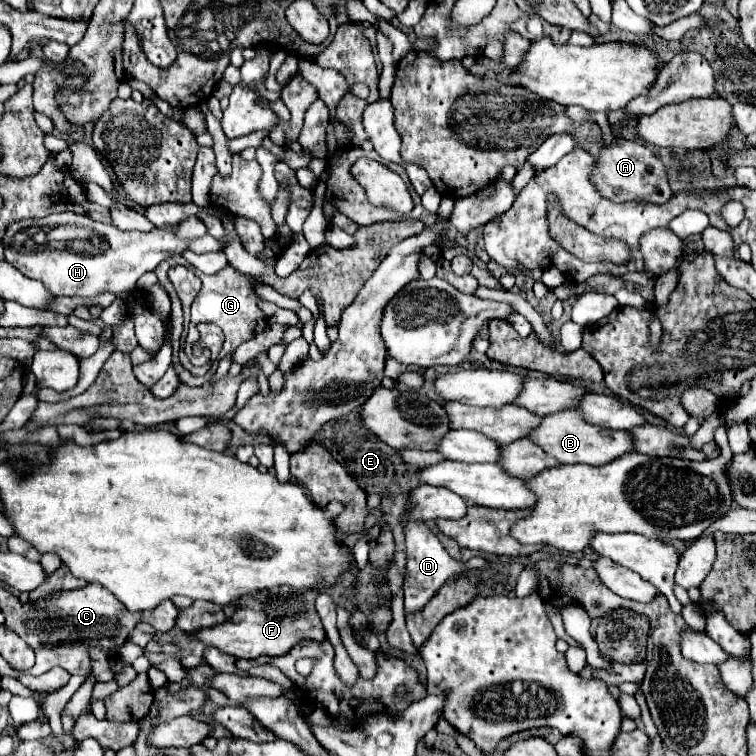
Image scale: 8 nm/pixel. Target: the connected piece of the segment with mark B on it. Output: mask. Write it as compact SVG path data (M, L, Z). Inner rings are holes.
M559 410L555 414L547 414L541 418L541 424L533 428L527 436L531 442L541 446L547 456L555 458L559 464L589 464L589 466L603 466L613 458L631 452L633 444L627 432L623 430L607 430L601 426L593 426L583 422L581 414L575 410Z

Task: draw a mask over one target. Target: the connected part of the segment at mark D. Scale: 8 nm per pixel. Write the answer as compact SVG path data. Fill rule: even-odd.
M403 514L405 524L405 540L407 540L407 572L405 572L405 612L417 612L421 610L445 584L445 580L453 574L459 574L465 570L465 564L453 560L437 536L425 526L425 522L413 522L407 514Z

